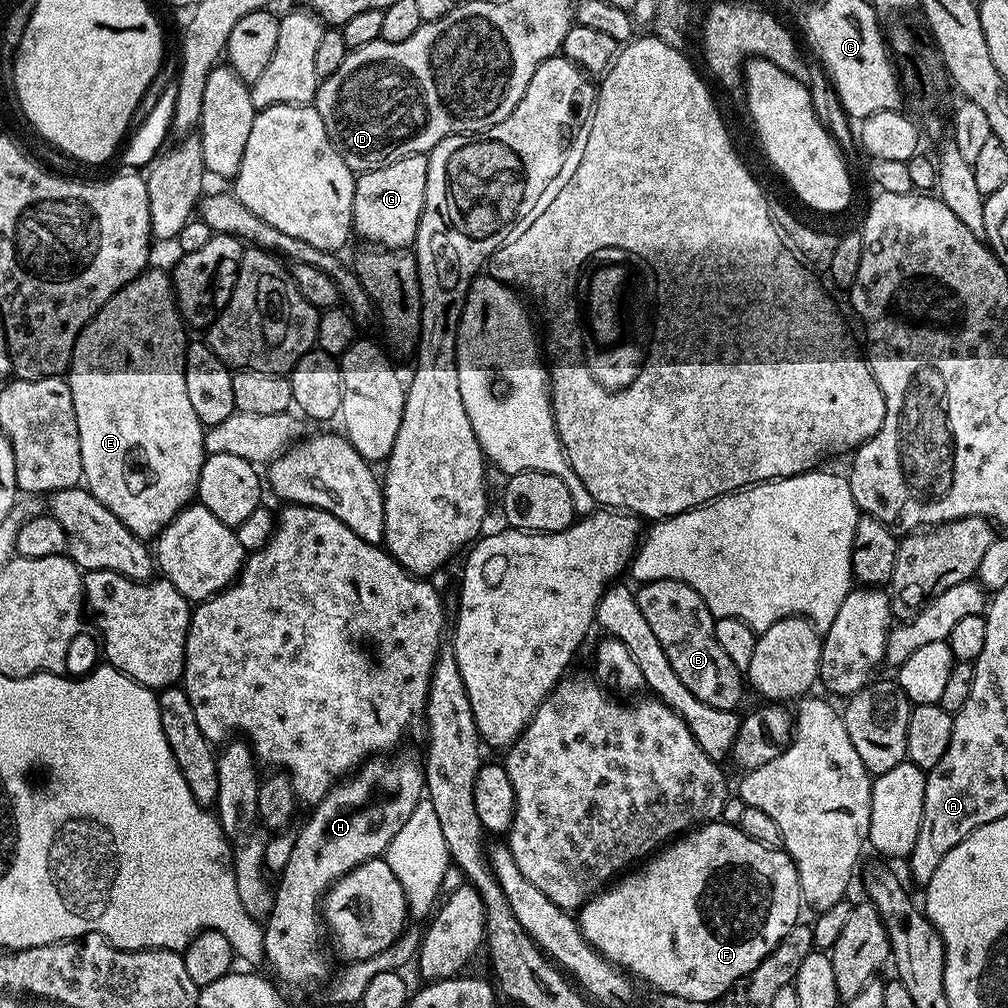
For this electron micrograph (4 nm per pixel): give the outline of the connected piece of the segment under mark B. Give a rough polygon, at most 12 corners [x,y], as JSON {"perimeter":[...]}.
{"perimeter":[[677,580],[635,589],[638,610],[686,690],[739,709],[742,670],[717,617]]}

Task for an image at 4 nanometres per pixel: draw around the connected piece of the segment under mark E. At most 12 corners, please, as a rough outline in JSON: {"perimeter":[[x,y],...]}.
{"perimeter":[[172,277],[80,331],[83,483],[148,542],[193,503],[205,425]]}

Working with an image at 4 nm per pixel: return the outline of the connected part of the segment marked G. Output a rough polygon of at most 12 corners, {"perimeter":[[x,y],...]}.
{"perimeter":[[427,155],[356,176],[352,227],[407,249],[426,198]]}

